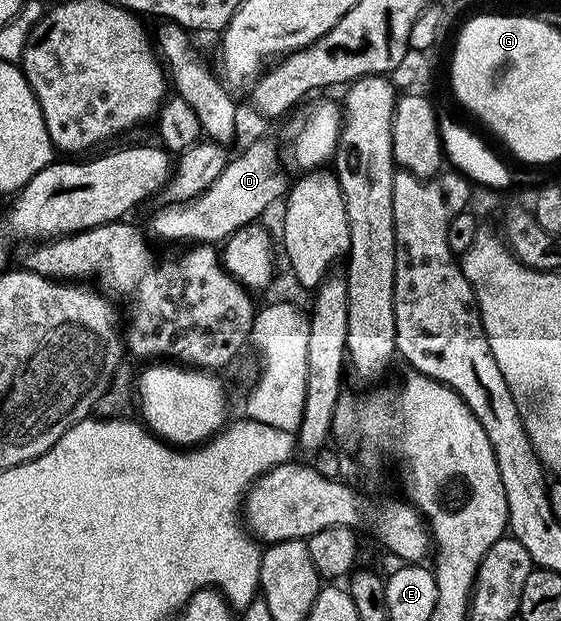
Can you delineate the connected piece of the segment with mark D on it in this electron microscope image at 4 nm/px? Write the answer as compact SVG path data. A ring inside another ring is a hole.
M252 141L240 153L229 160L228 165L204 193L184 204L165 204L152 217L152 229L168 241L188 241L184 243L220 243L244 225L251 225L275 203L285 196L289 188L289 178L280 174L280 153L272 141Z

